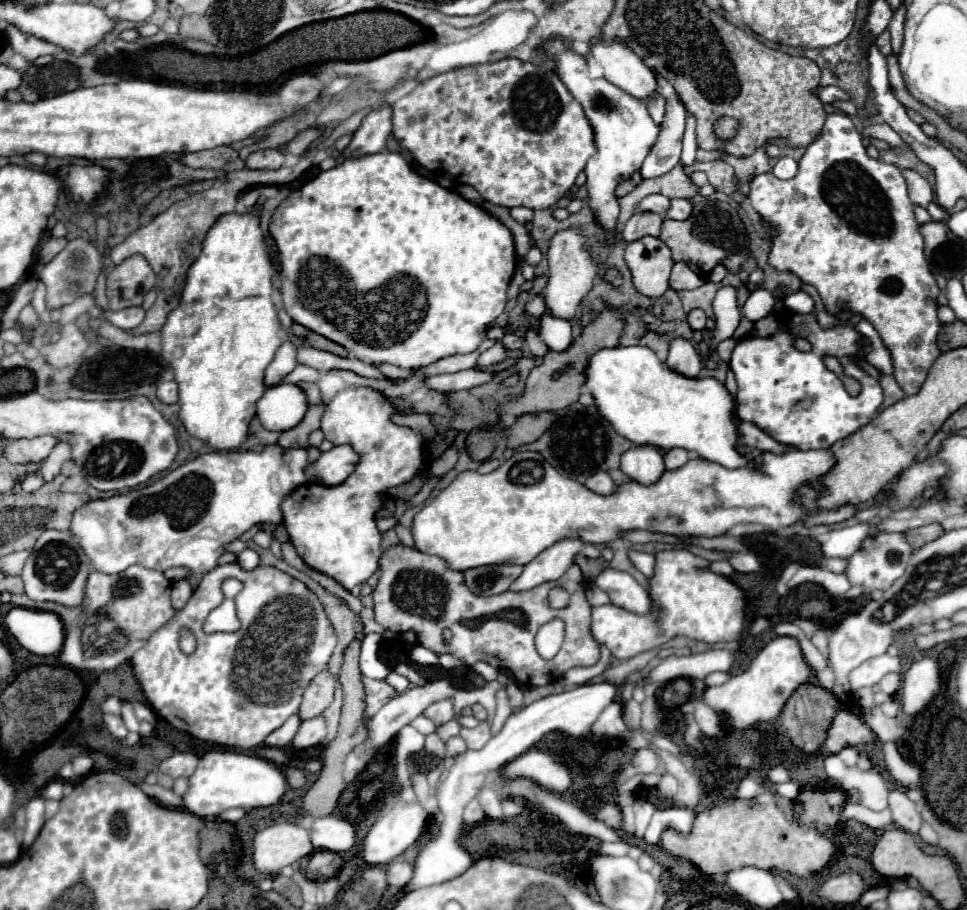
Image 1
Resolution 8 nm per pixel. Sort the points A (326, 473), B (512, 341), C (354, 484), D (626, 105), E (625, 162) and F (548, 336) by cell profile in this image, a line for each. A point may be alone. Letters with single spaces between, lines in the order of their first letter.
A
B
C
D E
F

